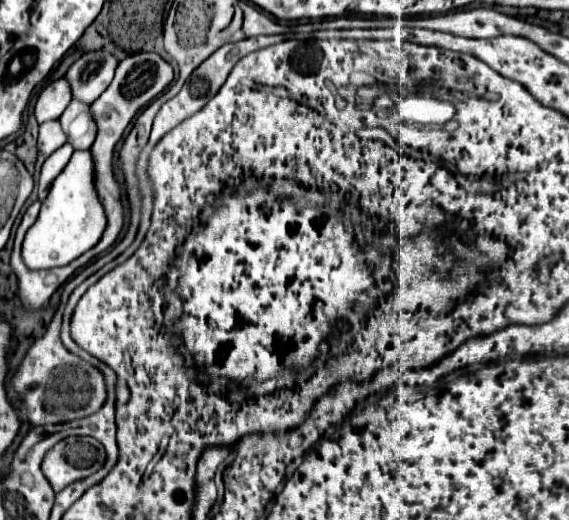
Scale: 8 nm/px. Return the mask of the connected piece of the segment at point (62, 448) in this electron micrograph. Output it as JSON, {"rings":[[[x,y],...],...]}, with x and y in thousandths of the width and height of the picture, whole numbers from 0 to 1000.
{"rings":[[[120,840],[84,867],[74,906],[102,948],[123,929],[151,921],[179,902],[183,887],[186,867],[176,848],[165,840]]]}

